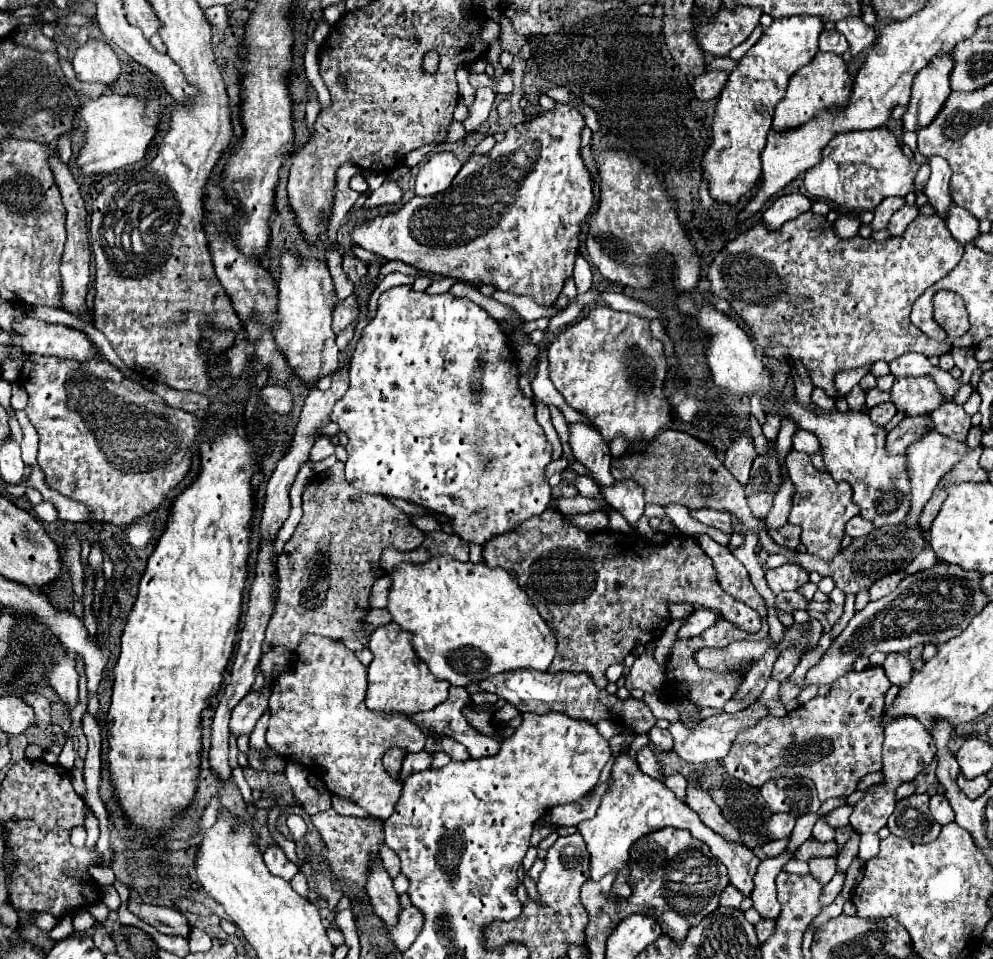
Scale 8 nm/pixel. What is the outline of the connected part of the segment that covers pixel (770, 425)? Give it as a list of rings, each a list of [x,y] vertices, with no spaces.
[[[768,416],[766,418],[766,424],[762,426],[762,430],[764,430],[764,436],[770,442],[774,442],[778,438],[778,432],[780,432],[780,420],[774,420],[774,416]]]

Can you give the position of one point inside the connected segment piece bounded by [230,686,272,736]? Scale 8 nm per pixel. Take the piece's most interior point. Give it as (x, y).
(255, 703)

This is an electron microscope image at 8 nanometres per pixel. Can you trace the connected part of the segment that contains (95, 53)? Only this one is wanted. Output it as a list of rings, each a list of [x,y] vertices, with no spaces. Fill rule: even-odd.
[[[90,38],[76,50],[72,66],[80,82],[112,84],[120,76],[120,60],[116,52],[108,42],[98,38]]]

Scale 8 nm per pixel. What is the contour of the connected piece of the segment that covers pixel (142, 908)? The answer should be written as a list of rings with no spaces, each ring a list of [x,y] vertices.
[[[128,902],[128,910],[138,916],[140,920],[144,920],[146,924],[154,926],[158,932],[162,934],[170,934],[170,936],[182,936],[188,940],[192,926],[188,924],[188,920],[178,912],[178,910],[170,910],[170,908],[158,908],[158,906],[150,906],[150,904],[142,904],[136,902],[136,908],[132,902]]]

